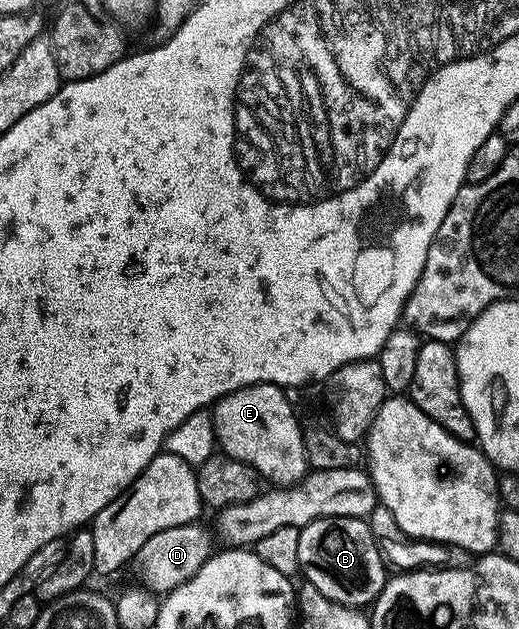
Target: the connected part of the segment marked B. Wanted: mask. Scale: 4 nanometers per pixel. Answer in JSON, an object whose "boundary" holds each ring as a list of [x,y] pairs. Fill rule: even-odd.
{"boundary":[[[318,517],[300,530],[298,573],[328,599],[352,609],[373,606],[388,580],[387,562],[378,550],[369,520],[360,517]]]}

